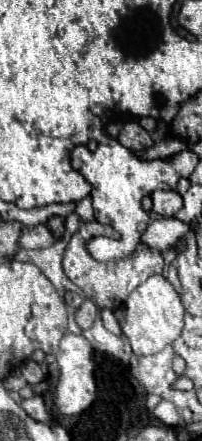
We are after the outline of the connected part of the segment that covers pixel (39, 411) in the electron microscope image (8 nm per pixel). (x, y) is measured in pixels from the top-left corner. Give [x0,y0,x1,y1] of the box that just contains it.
[21,395,49,423]

